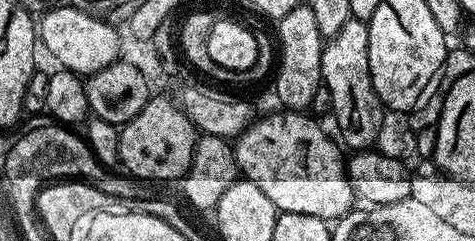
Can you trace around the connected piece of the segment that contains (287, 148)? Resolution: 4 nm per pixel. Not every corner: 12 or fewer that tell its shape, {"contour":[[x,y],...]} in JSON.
{"contour":[[304,111],[253,120],[234,165],[280,213],[335,223],[341,146]]}

